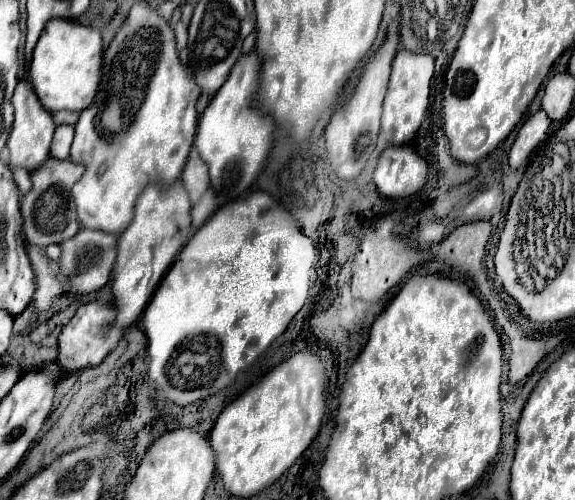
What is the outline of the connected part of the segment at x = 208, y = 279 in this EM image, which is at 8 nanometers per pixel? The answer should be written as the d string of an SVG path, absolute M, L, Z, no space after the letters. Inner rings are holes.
M254 191L246 199L220 207L184 245L142 313L150 353L148 375L154 385L178 405L190 405L228 387L238 371L250 367L300 311L308 297L314 261L312 239L300 231L298 221L268 193Z

